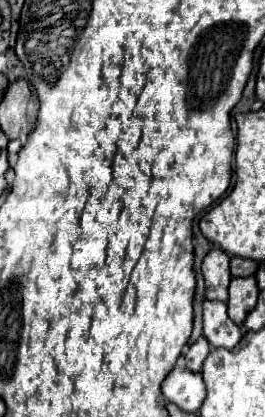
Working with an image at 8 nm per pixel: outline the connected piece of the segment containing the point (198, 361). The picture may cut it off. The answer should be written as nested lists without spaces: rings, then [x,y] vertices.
[[[200,336],[200,338],[188,348],[188,352],[186,352],[186,356],[184,356],[186,368],[192,370],[192,372],[200,372],[200,370],[202,370],[202,362],[206,360],[208,352],[210,352],[210,344],[208,344],[208,340],[206,340],[204,336]]]

